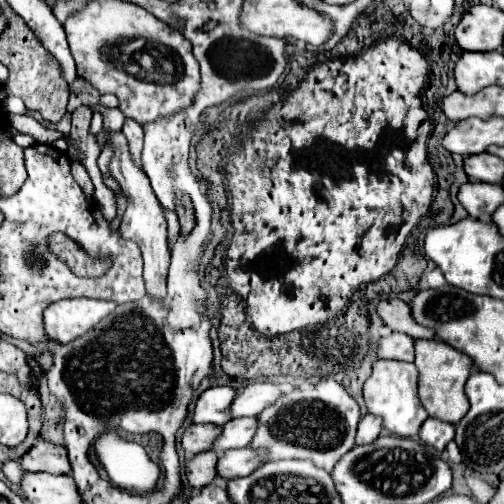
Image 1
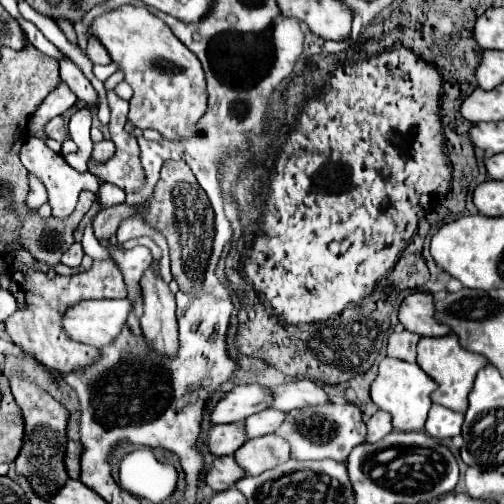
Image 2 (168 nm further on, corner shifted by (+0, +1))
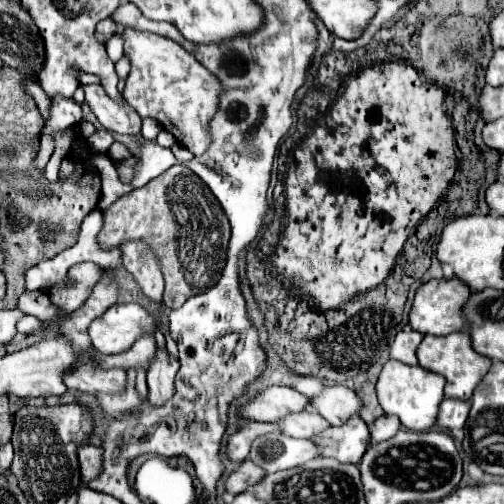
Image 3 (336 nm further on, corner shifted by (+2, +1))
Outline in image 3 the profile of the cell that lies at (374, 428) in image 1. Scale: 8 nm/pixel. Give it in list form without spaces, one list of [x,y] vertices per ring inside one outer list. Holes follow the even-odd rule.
[[[382,415],[378,417],[372,427],[370,427],[370,433],[372,433],[372,441],[386,441],[390,437],[394,437],[400,429],[400,421],[396,417],[388,417],[388,415]]]

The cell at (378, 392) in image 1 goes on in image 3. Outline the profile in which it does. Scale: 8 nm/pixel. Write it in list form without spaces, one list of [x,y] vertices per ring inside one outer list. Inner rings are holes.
[[[390,359],[380,373],[376,391],[378,391],[378,401],[386,415],[396,415],[406,429],[426,431],[436,425],[438,407],[444,399],[444,385],[446,385],[446,379],[438,373],[426,371],[420,365],[412,367]]]

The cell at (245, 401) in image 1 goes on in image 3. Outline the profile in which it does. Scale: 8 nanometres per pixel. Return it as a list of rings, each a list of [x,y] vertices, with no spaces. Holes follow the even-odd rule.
[[[344,385],[326,387],[320,395],[312,397],[310,409],[324,415],[330,425],[342,425],[344,419],[360,415],[364,401]]]

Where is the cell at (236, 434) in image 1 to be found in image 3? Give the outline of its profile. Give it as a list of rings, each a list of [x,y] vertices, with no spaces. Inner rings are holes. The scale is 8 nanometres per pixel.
[[[310,411],[286,415],[282,421],[278,421],[278,425],[282,427],[282,431],[286,435],[300,437],[300,439],[314,439],[318,433],[322,433],[322,431],[326,431],[326,427],[330,427],[330,423],[322,415],[310,413]]]

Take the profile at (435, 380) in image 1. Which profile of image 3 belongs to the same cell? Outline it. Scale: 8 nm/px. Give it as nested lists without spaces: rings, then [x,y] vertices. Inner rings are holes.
[[[468,331],[460,333],[450,333],[446,337],[434,337],[434,335],[424,335],[420,347],[418,347],[418,361],[424,369],[430,369],[434,373],[440,373],[446,377],[446,389],[444,395],[452,399],[470,399],[476,385],[480,379],[488,373],[492,361],[472,349],[472,339]]]

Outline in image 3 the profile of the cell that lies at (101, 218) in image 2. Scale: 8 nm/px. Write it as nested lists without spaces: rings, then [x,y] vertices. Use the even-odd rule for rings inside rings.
[[[174,165],[144,187],[120,197],[108,211],[104,211],[104,227],[98,241],[106,247],[126,241],[144,241],[158,257],[158,267],[166,281],[164,305],[172,311],[184,305],[186,299],[206,293],[218,283],[226,247],[230,243],[230,221],[206,183],[196,179],[188,167]],[[174,207],[184,211],[178,213]]]

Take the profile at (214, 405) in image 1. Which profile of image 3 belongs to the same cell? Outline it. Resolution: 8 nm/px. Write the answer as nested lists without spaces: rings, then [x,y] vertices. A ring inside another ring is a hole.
[[[268,387],[262,395],[252,397],[246,405],[242,405],[240,415],[254,421],[274,423],[288,413],[306,411],[310,399],[290,387]]]

